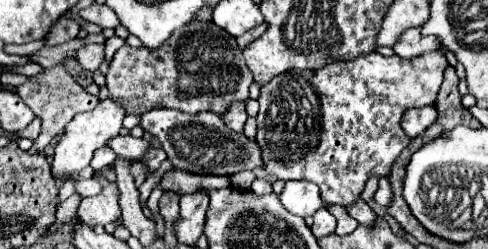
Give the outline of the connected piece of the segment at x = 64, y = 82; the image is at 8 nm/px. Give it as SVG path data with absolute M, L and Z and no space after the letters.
M62 64L52 66L52 68L44 68L40 74L28 78L22 86L16 88L16 94L18 94L18 96L24 100L24 104L34 112L34 116L42 120L40 136L36 138L30 154L36 154L38 150L46 148L56 134L64 132L66 124L72 120L74 114L92 110L92 108L98 104L98 98L92 96L92 94L88 94L84 88L80 88L80 86L76 84L76 80L68 74L68 70L66 70Z

